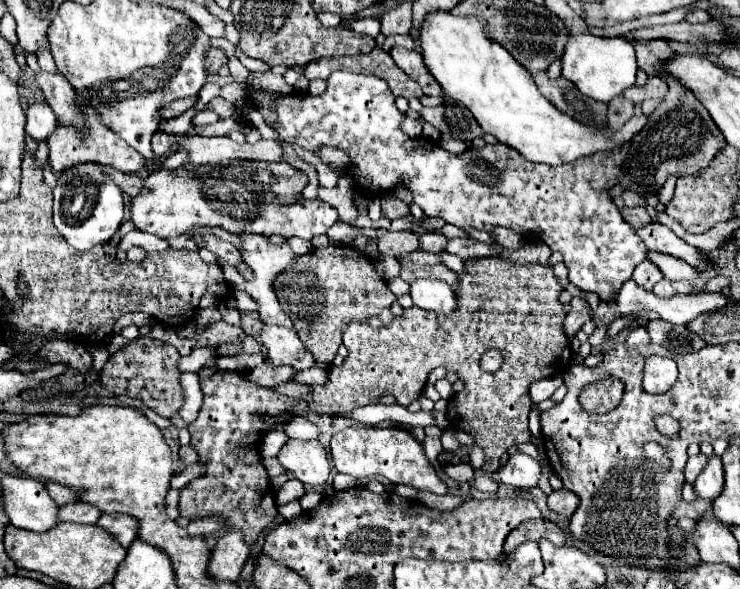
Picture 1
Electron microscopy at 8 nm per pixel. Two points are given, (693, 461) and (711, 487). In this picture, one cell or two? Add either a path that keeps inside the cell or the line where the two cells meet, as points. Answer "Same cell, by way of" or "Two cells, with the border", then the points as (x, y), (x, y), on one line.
Two cells, with the border (693, 485), (696, 481), (696, 478), (703, 472), (703, 469), (706, 468), (707, 461), (709, 461), (709, 457)

